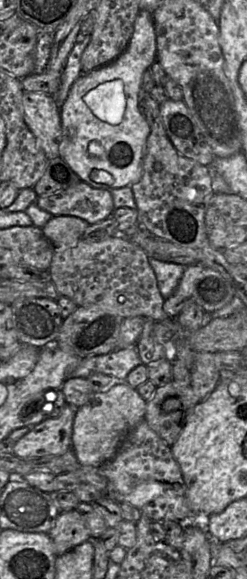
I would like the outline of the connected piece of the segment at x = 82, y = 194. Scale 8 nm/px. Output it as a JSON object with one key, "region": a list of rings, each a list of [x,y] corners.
{"region":[[[82,180],[58,192],[37,196],[35,203],[53,216],[74,216],[89,225],[110,217],[115,210],[109,190],[94,188]]]}

